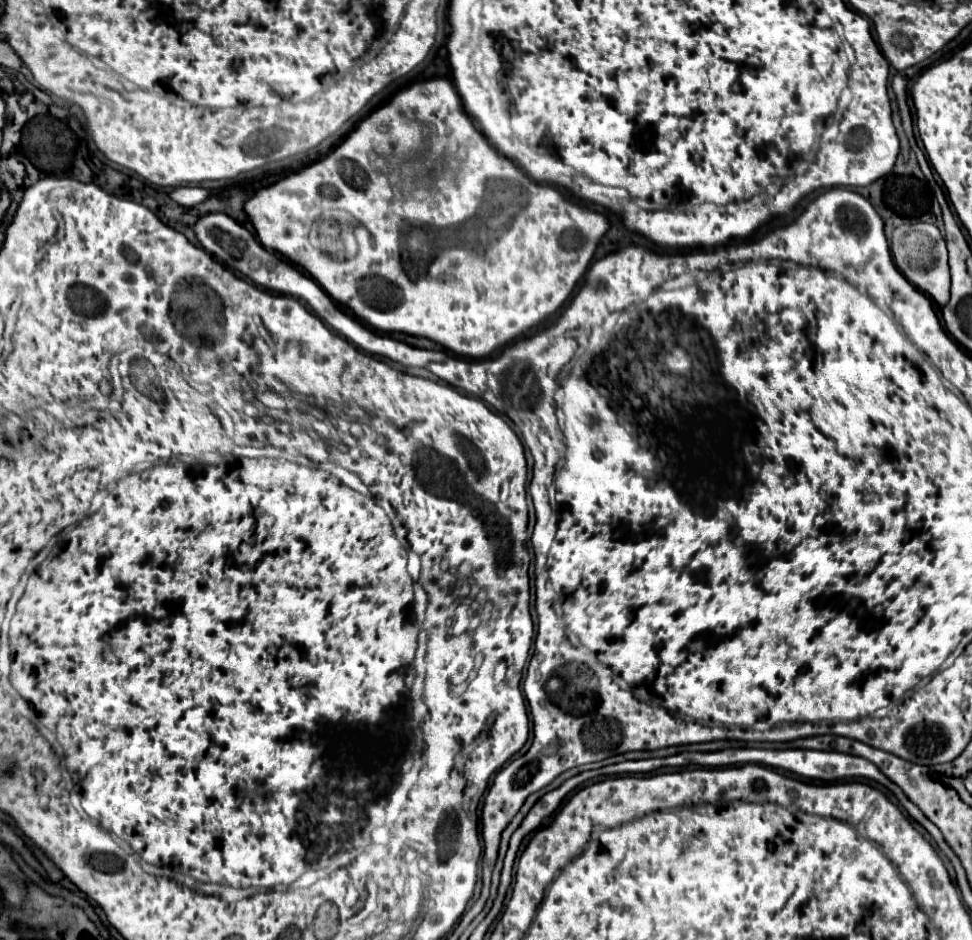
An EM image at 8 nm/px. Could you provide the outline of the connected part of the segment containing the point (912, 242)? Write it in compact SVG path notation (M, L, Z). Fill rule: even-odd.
M915 223L915 225L901 225L893 231L891 239L891 251L897 269L905 275L909 283L913 283L923 293L929 293L939 305L949 303L949 287L951 287L951 275L949 275L949 257L947 247L941 231L933 223Z

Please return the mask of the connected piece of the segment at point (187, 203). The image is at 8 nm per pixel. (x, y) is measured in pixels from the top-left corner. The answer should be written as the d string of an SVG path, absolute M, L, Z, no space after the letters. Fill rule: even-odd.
M185 185L185 187L177 187L171 193L171 199L183 207L195 207L199 203L203 203L209 197L209 191L197 185Z

